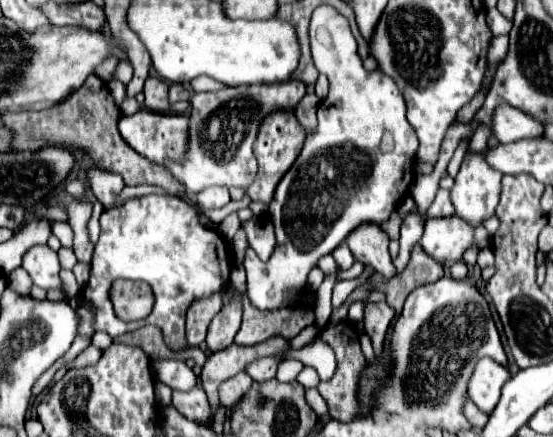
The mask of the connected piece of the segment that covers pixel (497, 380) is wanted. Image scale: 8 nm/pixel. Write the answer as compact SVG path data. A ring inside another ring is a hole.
M482 358L476 364L476 370L470 378L470 398L472 402L486 414L490 414L498 400L500 400L500 390L502 386L510 380L510 372L508 368L496 364L490 358Z

